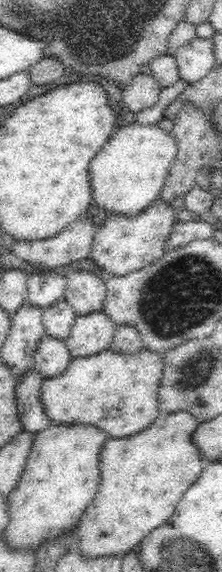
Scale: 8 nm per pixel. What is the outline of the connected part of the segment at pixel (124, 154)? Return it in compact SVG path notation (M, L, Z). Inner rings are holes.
M125 122L114 130L105 146L87 164L91 208L131 218L155 201L177 152L170 136L154 125L145 127Z

